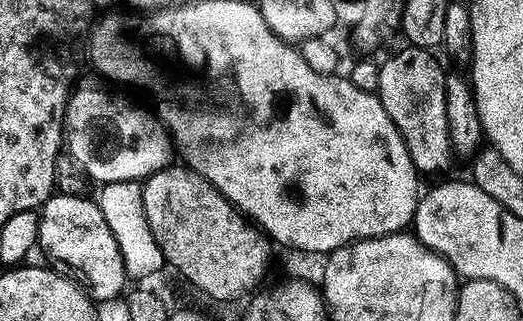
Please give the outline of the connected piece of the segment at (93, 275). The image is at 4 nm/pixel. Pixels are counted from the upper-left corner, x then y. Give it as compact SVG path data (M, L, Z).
M87 195L51 196L41 207L38 248L56 257L61 264L76 269L91 284L90 296L102 303L118 298L128 288L129 278L121 259L121 247L117 247L117 239L98 204L89 198Z

